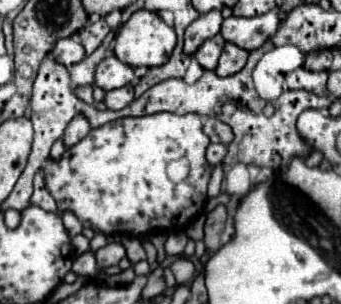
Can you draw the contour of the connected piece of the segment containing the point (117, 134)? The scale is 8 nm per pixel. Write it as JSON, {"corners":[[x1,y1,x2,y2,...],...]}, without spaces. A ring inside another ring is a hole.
{"corners":[[159,112,141,118,121,118,109,122,101,128,91,130,81,142,73,148,65,150,59,162,47,160,45,164,45,180,47,190,55,198,59,212,71,210,77,214,85,228,99,230,103,234,127,234,127,236,147,236,153,230,183,230,189,226,191,218,195,218,207,204,207,182,211,178,211,166,207,168,205,150,209,146,209,136,203,132,203,118,199,114,171,114],[173,158,187,158,191,162,189,178,175,184,169,182,165,174,165,166]]}

